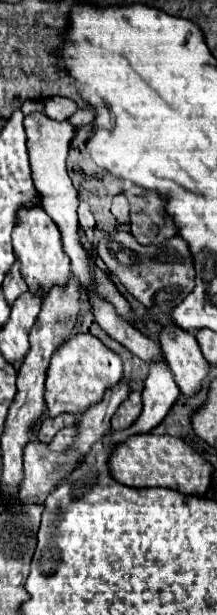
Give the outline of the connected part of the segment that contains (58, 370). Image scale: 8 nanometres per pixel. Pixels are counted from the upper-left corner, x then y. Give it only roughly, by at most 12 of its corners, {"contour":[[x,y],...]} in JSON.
{"contour":[[74,334],[46,374],[54,418],[82,414],[122,380],[122,362]]}

